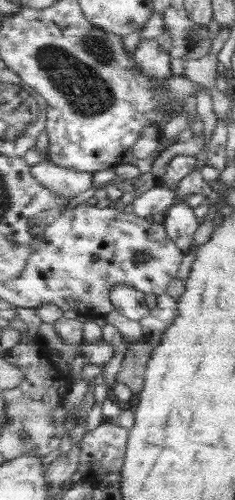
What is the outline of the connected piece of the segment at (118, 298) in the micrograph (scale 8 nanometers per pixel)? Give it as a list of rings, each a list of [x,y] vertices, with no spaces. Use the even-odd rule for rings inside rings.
[[[116,285],[111,295],[114,308],[127,315],[130,319],[142,321],[152,315],[152,309],[146,301],[144,291],[138,291],[130,285]]]

